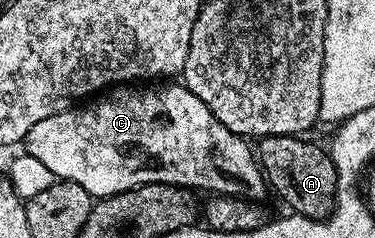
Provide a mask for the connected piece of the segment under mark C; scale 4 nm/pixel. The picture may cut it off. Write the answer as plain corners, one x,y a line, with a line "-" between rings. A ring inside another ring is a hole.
173,84
154,85
157,87
155,87
154,90
147,91
146,94
141,90
137,90
141,88
113,88
104,95
106,98
103,99
102,102
90,101
88,104
81,104
76,108
70,108
63,112
59,112
55,116
47,116
47,120
39,120
39,124
35,124
35,128
31,128
31,132
27,132
27,136
23,143
24,153
35,156
35,160
43,160
43,165
45,165
46,168
51,168
54,179
79,184
79,188
83,188
88,194
93,195
94,199
109,198
112,194
118,194
119,192
130,190
136,186
151,184
152,182
162,182
163,184
171,184
172,186
183,186
194,192
210,190
208,193
213,196
261,200
261,197
265,194
265,190
267,194
267,183
258,159
255,157
254,147
250,145
242,135
227,129
222,122
213,115
211,108
207,108
207,104
203,104
203,100
199,100
199,96
192,94
184,84
177,84
177,86
169,85

